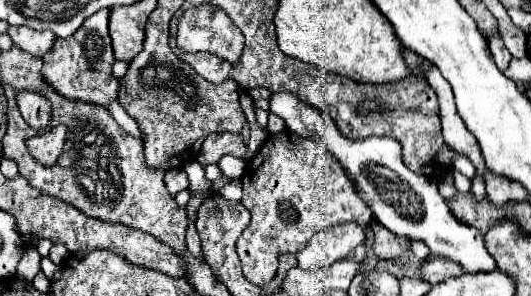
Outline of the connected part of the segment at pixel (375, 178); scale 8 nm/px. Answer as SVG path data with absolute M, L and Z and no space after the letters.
M277 92L271 94L271 112L285 120L287 128L305 138L325 138L329 150L337 156L349 178L355 182L359 196L373 210L375 220L397 236L421 240L433 254L443 260L451 260L463 266L465 272L491 272L495 270L495 258L487 252L479 230L455 220L447 202L437 190L437 182L421 174L411 172L401 160L401 144L395 138L367 138L349 140L339 134L337 126L311 106L305 106L295 94Z

